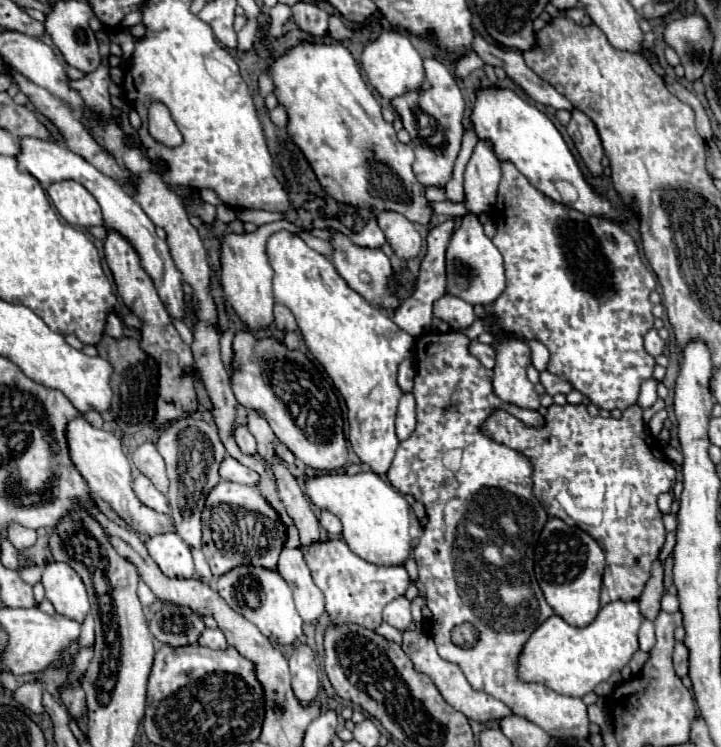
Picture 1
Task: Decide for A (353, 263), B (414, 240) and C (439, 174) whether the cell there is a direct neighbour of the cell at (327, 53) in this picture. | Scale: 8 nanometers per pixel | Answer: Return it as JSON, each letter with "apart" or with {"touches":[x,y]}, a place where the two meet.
{"A":"apart","B":{"touches":[402,215]},"C":{"touches":[412,167]}}

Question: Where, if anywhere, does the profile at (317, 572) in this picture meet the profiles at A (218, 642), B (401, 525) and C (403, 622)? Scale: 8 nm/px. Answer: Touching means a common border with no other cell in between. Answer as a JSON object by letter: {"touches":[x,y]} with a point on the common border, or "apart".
{"A":"apart","B":{"touches":[366,559]},"C":{"touches":[386,605]}}

